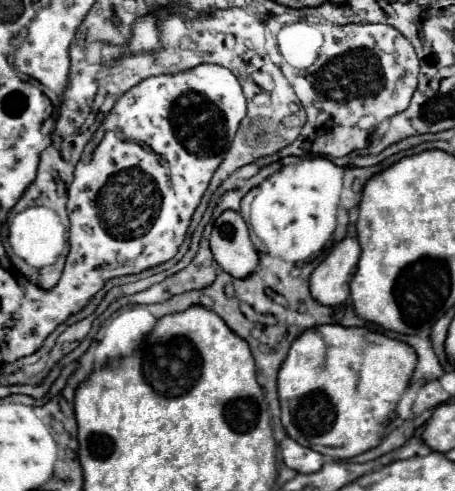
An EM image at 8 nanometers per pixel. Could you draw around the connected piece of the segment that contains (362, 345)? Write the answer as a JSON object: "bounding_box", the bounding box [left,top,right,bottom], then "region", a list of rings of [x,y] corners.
{"bounding_box":[278,324,414,460],"region":[[[324,324],[310,328],[294,340],[278,372],[282,426],[292,440],[302,446],[314,448],[324,456],[330,456],[334,460],[354,458],[380,444],[380,436],[384,434],[386,424],[396,412],[398,398],[410,386],[414,366],[414,350],[404,342],[386,338],[380,332],[370,332],[366,328],[344,328],[340,324]]]}

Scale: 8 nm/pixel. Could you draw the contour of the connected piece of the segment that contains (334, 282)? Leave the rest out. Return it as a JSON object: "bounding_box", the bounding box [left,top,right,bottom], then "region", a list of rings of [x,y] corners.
{"bounding_box":[310,238,360,306],"region":[[[344,238],[334,250],[320,262],[320,266],[310,276],[310,294],[320,304],[340,306],[348,300],[348,282],[356,272],[360,258],[360,246],[356,238]]]}

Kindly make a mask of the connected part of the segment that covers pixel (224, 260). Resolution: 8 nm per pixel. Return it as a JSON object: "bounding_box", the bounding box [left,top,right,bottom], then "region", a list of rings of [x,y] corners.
{"bounding_box":[210,210,258,280],"region":[[[226,210],[214,222],[210,250],[218,266],[238,280],[248,278],[258,266],[258,252],[250,242],[248,226],[240,212]]]}

